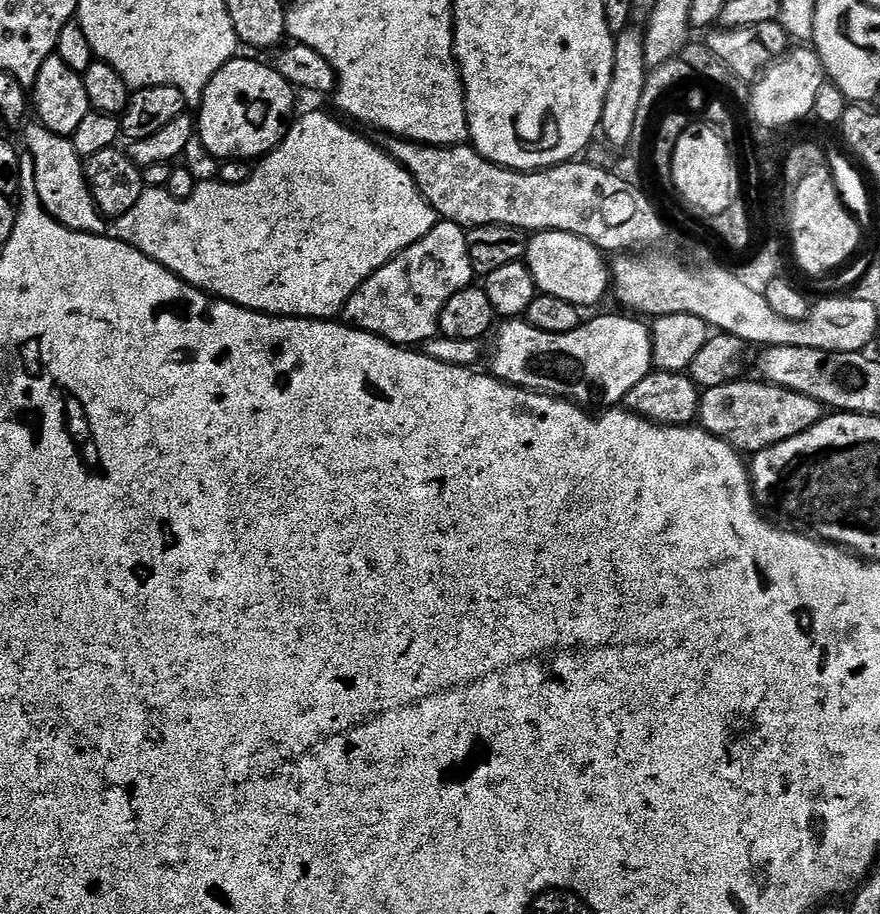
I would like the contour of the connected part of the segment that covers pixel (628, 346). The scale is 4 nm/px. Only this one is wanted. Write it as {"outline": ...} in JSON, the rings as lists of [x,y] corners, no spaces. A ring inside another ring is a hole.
{"outline":[[[624,315],[628,316],[585,319],[574,330],[570,330],[570,334],[546,334],[546,330],[534,330],[534,326],[530,326],[523,318],[509,319],[494,332],[496,345],[492,348],[491,375],[497,380],[503,380],[505,384],[513,384],[515,388],[528,388],[532,392],[543,392],[545,396],[559,396],[581,406],[623,405],[626,394],[630,394],[630,390],[634,390],[634,386],[638,386],[638,382],[642,382],[642,378],[646,378],[646,374],[654,368],[651,327],[635,315]]]}

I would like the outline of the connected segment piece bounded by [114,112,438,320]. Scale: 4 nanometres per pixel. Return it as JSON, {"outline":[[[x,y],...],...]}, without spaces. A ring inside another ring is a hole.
{"outline":[[[308,112],[304,117],[293,123],[288,129],[286,138],[273,152],[268,153],[253,167],[250,178],[241,184],[221,184],[219,179],[212,178],[205,182],[197,183],[194,194],[185,200],[176,200],[164,188],[145,187],[141,198],[126,214],[114,220],[114,236],[123,244],[137,248],[142,254],[158,262],[166,270],[170,270],[180,280],[186,281],[207,292],[209,296],[221,300],[228,300],[243,308],[255,312],[264,312],[267,316],[282,316],[285,318],[299,318],[302,320],[332,320],[339,317],[344,311],[346,302],[382,266],[386,266],[402,250],[414,246],[438,222],[436,211],[426,202],[426,198],[418,190],[414,178],[405,170],[393,156],[388,155],[383,147],[375,148],[364,136],[351,132],[344,124],[339,124],[332,116],[324,112]]]}

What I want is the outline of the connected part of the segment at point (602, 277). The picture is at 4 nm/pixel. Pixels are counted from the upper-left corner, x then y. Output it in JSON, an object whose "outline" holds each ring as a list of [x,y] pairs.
{"outline":[[[537,232],[529,239],[526,263],[530,274],[534,274],[537,289],[545,296],[566,298],[566,302],[585,309],[592,308],[604,295],[610,292],[610,264],[605,253],[596,245],[569,232]]]}

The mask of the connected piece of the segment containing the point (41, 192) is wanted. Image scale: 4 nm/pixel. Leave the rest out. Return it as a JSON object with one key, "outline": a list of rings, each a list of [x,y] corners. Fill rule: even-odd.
{"outline":[[[33,122],[24,132],[26,154],[34,162],[32,181],[36,187],[36,197],[39,198],[44,211],[62,226],[75,232],[85,232],[91,236],[103,236],[109,231],[110,224],[100,212],[92,189],[84,174],[85,161],[72,145],[71,139],[58,136],[45,128],[39,122]]]}

